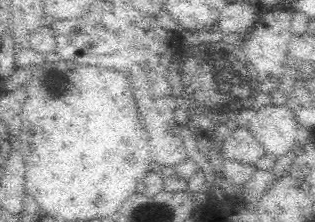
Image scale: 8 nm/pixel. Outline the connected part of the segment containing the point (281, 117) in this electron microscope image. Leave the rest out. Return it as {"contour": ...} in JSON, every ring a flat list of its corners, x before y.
{"contour":[[283,95,280,97,280,103,274,103,273,98,268,105,262,106,262,109,256,110,256,115,249,122,250,131,254,136,264,144,266,156,274,160,288,153,292,143,296,141,296,131,298,130,298,121,294,109,288,105,288,101]]}

